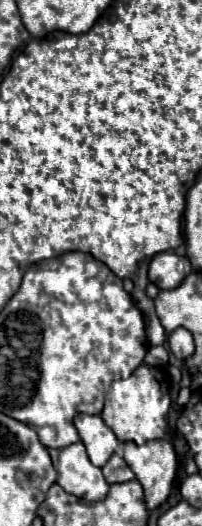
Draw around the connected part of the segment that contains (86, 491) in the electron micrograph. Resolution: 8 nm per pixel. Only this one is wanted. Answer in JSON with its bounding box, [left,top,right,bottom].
[57,442,109,502]

